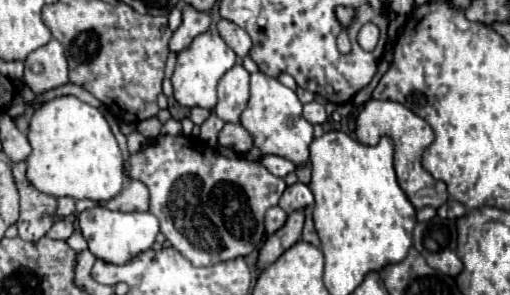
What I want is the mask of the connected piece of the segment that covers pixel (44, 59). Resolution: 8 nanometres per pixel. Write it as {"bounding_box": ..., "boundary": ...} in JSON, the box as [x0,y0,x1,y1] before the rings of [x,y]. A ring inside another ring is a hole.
{"bounding_box":[25,40,69,94],"boundary":[[[57,40],[37,48],[25,60],[25,84],[35,92],[43,94],[47,90],[59,88],[69,82],[69,68],[63,54],[63,46]]]}

